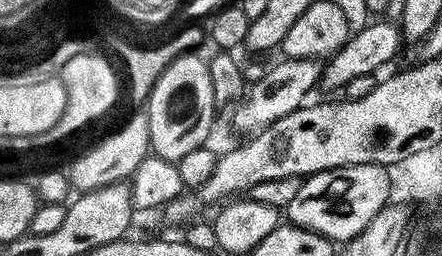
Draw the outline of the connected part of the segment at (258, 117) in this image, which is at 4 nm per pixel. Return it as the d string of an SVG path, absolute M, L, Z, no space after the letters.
M288 58L275 65L272 69L266 69L261 80L252 83L248 90L232 107L231 122L235 129L244 134L257 134L276 122L289 112L295 111L304 105L305 96L313 86L320 83L323 75L324 63L318 58Z

